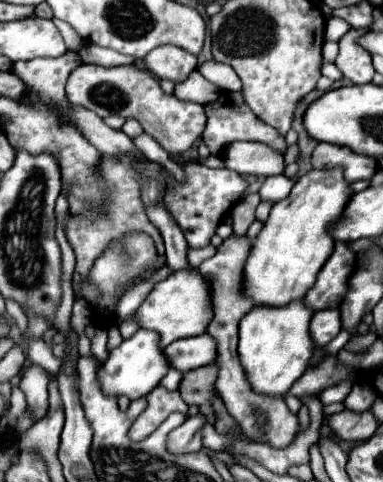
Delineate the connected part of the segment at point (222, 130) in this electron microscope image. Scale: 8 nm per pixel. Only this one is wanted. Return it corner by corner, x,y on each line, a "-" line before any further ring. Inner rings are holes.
220,92
218,100
216,102
210,102
204,106
206,108
206,116
208,116
208,124
204,128
204,134
202,134
202,140
206,142
206,146
210,148
210,152
216,156
224,150
224,146
228,146
230,142
234,141
254,141
264,142
269,146
272,146
276,152
286,152
286,142
284,142
284,136
280,136
274,128
270,128
268,124
264,124
262,120
258,120
254,116
254,112
246,106
244,98
240,92

